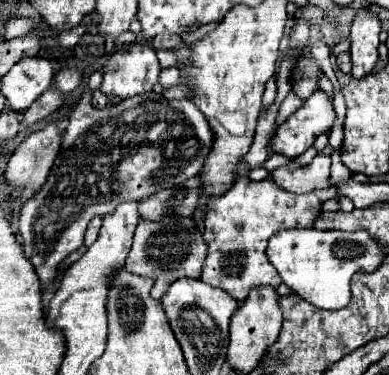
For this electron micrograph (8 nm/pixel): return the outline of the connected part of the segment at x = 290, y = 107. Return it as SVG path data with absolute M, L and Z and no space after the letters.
M288 94L288 96L284 98L284 102L280 104L280 108L278 108L278 126L280 126L288 116L292 116L298 108L302 108L302 106L304 106L302 100L298 100L294 94Z

